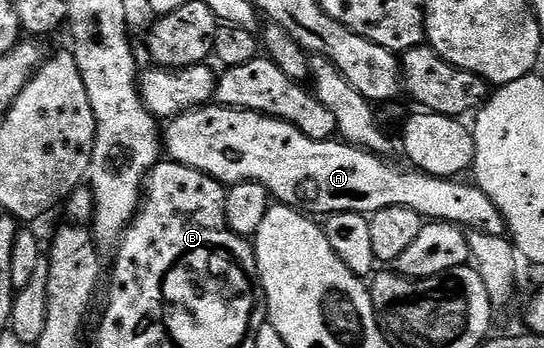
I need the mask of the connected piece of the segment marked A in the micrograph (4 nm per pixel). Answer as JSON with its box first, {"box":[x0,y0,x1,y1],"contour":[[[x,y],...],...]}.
{"box":[164,103,508,237],"contour":[[[211,103],[201,109],[193,109],[190,113],[181,113],[169,122],[170,125],[164,129],[164,149],[168,154],[169,160],[179,161],[181,165],[187,165],[193,169],[199,169],[201,173],[207,173],[210,177],[215,177],[217,181],[222,182],[223,186],[238,185],[241,181],[255,181],[265,187],[267,193],[275,202],[289,205],[291,207],[301,206],[307,214],[310,215],[329,215],[331,213],[364,213],[372,214],[380,211],[384,207],[408,207],[412,211],[416,211],[424,219],[433,219],[436,221],[450,221],[453,225],[460,225],[467,230],[475,229],[481,233],[488,235],[496,235],[497,237],[506,237],[508,226],[504,215],[496,207],[496,203],[492,203],[492,199],[488,199],[488,195],[484,195],[484,191],[479,189],[477,184],[461,185],[463,182],[458,179],[447,179],[444,177],[429,177],[428,174],[421,171],[415,171],[413,168],[397,169],[387,158],[378,156],[377,153],[367,153],[364,149],[358,149],[354,145],[347,145],[338,139],[329,141],[317,141],[316,139],[308,139],[308,135],[304,135],[295,125],[290,125],[286,121],[280,121],[277,117],[266,117],[263,113],[253,113],[251,109],[227,109],[225,105]]]}

